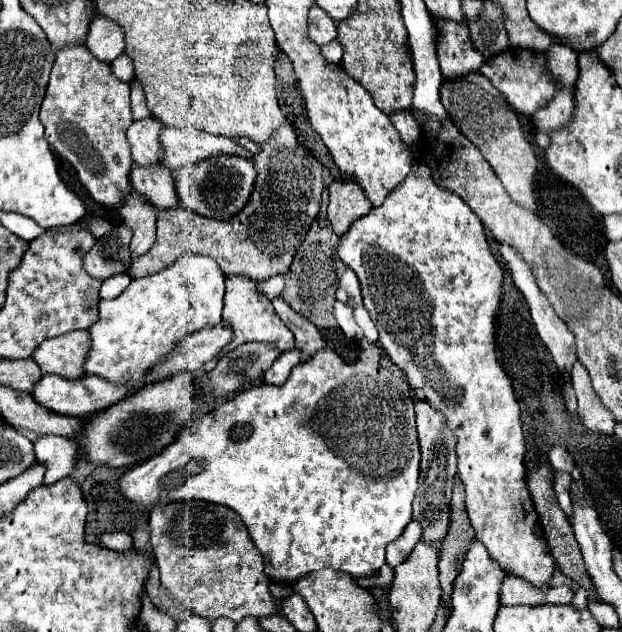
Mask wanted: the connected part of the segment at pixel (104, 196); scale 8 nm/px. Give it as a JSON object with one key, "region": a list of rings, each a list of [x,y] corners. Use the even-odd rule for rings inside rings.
{"region":[[[75,45],[75,47],[63,47],[57,53],[57,59],[53,63],[53,71],[49,77],[47,93],[41,103],[41,113],[39,119],[45,127],[45,139],[47,143],[63,157],[67,159],[81,183],[87,187],[91,197],[97,203],[119,207],[123,197],[129,193],[129,171],[131,171],[131,149],[125,139],[127,127],[133,123],[131,107],[129,107],[129,85],[119,81],[113,73],[109,63],[95,59],[85,45]]]}

